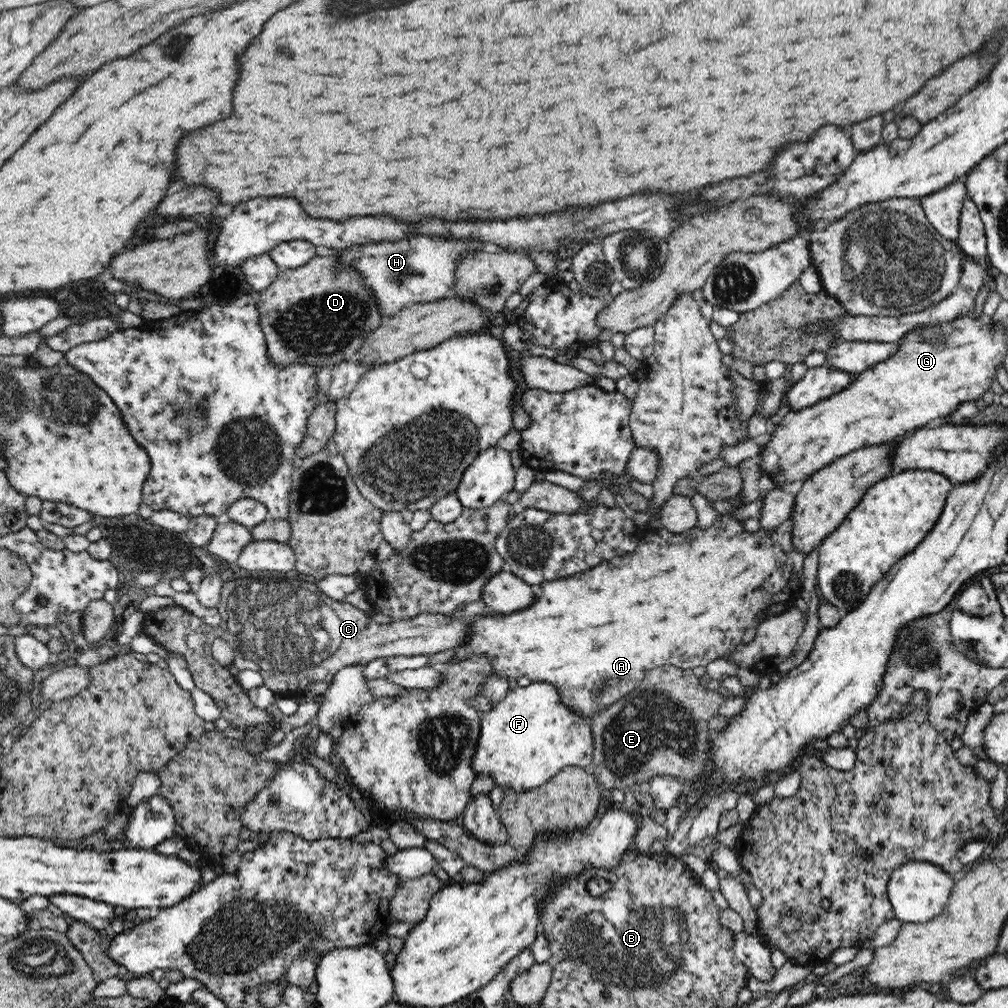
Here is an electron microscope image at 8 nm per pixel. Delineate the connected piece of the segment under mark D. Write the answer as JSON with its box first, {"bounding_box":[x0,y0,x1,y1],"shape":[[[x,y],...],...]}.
{"bounding_box":[255,256,382,370],"shape":[[[316,256],[301,268],[280,270],[278,278],[255,297],[267,359],[278,368],[305,364],[321,370],[354,359],[366,338],[382,324],[369,290],[354,271],[338,271],[336,257]]]}

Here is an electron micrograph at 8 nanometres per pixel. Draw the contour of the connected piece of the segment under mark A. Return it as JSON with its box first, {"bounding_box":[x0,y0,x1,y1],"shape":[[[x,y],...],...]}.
{"bounding_box":[449,509,804,721],"shape":[[[734,509],[730,510],[727,514],[718,514],[718,518],[714,520],[714,524],[710,528],[706,528],[706,530],[700,530],[699,528],[693,527],[692,529],[688,529],[686,531],[682,531],[681,533],[673,533],[665,529],[663,526],[659,524],[655,524],[648,521],[648,524],[644,526],[644,528],[640,528],[638,524],[636,524],[638,528],[638,532],[640,532],[640,542],[638,542],[638,546],[636,550],[632,554],[626,554],[626,556],[614,557],[610,560],[601,562],[596,568],[590,569],[586,572],[580,572],[576,576],[568,577],[565,579],[551,580],[542,583],[541,585],[535,587],[535,595],[533,596],[533,601],[530,603],[530,606],[526,606],[526,608],[521,608],[520,610],[512,611],[510,614],[504,613],[496,613],[490,612],[485,614],[480,614],[475,616],[474,618],[470,618],[470,622],[467,624],[467,633],[463,638],[462,644],[458,645],[456,649],[454,649],[454,655],[451,656],[449,662],[451,664],[458,664],[458,662],[462,662],[462,660],[470,660],[470,658],[474,658],[474,656],[485,656],[489,658],[489,670],[490,677],[500,677],[506,678],[506,681],[518,681],[521,677],[529,678],[532,683],[546,683],[552,685],[554,689],[556,689],[556,693],[560,696],[560,701],[562,701],[562,706],[566,707],[570,713],[576,715],[576,717],[582,717],[582,719],[586,719],[588,721],[595,718],[596,714],[603,712],[605,709],[608,709],[612,705],[616,705],[624,696],[631,694],[636,688],[639,688],[644,681],[644,677],[646,674],[652,670],[654,667],[659,667],[662,665],[672,665],[682,670],[693,669],[696,666],[706,666],[709,662],[716,660],[716,658],[726,658],[728,656],[732,656],[734,654],[734,650],[740,646],[740,639],[744,636],[744,632],[752,626],[752,622],[756,620],[756,616],[761,612],[765,612],[772,604],[783,602],[788,599],[795,598],[800,593],[800,588],[803,579],[803,560],[804,555],[801,552],[793,549],[793,545],[791,544],[791,532],[792,532],[792,519],[785,520],[778,526],[778,528],[774,529],[774,532],[764,532],[763,530],[758,530],[756,532],[752,532],[752,534],[746,534],[742,530],[742,525],[739,520],[734,520],[733,516],[731,516],[731,512]]]}

